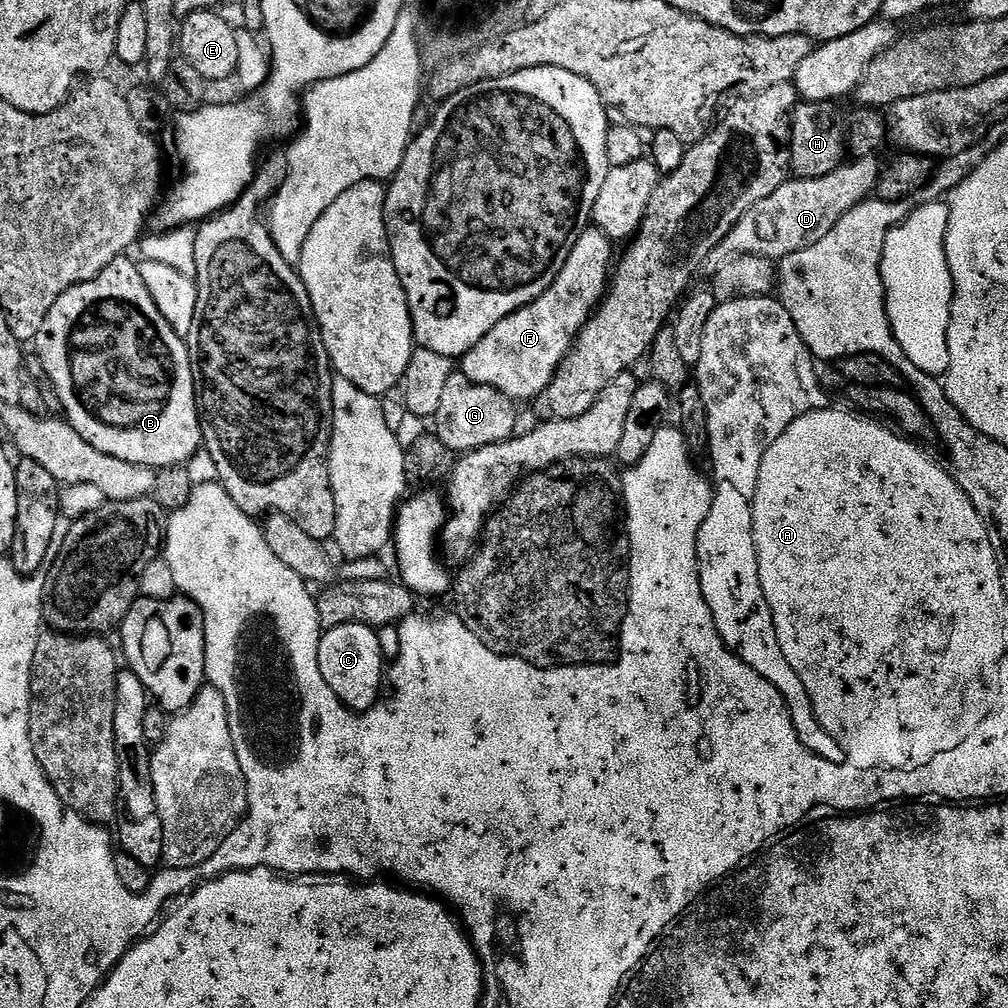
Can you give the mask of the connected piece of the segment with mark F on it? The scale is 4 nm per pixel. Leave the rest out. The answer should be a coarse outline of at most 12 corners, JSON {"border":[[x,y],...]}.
{"border":[[589,226],[566,266],[462,358],[513,402],[550,386],[614,266]]}

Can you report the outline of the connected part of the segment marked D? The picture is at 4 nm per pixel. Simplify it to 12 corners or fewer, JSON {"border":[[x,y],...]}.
{"border":[[875,155],[790,178],[708,256],[779,262],[875,191]]}

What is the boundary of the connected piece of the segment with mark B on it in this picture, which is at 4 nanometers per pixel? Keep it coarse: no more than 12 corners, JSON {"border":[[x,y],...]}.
{"border":[[121,258],[34,341],[63,415],[157,470],[202,448],[188,345]]}

